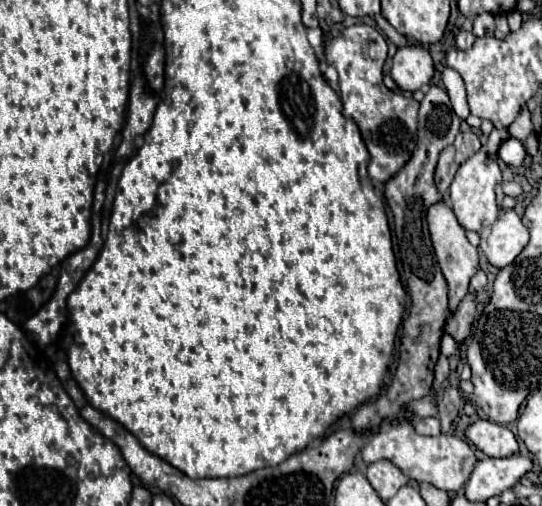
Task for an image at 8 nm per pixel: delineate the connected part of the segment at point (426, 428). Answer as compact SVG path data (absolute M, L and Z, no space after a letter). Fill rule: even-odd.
M417 417L413 421L413 427L421 435L439 435L441 433L439 417Z

